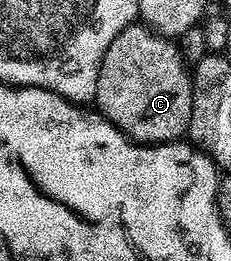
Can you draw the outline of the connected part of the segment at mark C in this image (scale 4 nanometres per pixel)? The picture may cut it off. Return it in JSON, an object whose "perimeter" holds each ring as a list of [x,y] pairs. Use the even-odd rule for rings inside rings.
{"perimeter":[[[136,21],[131,26],[121,29],[113,37],[113,45],[105,49],[101,69],[97,77],[97,89],[93,100],[102,118],[108,119],[116,129],[136,143],[173,143],[187,135],[187,126],[193,109],[191,92],[192,72],[185,62],[185,55],[172,40],[164,35],[156,35],[150,27]]]}

